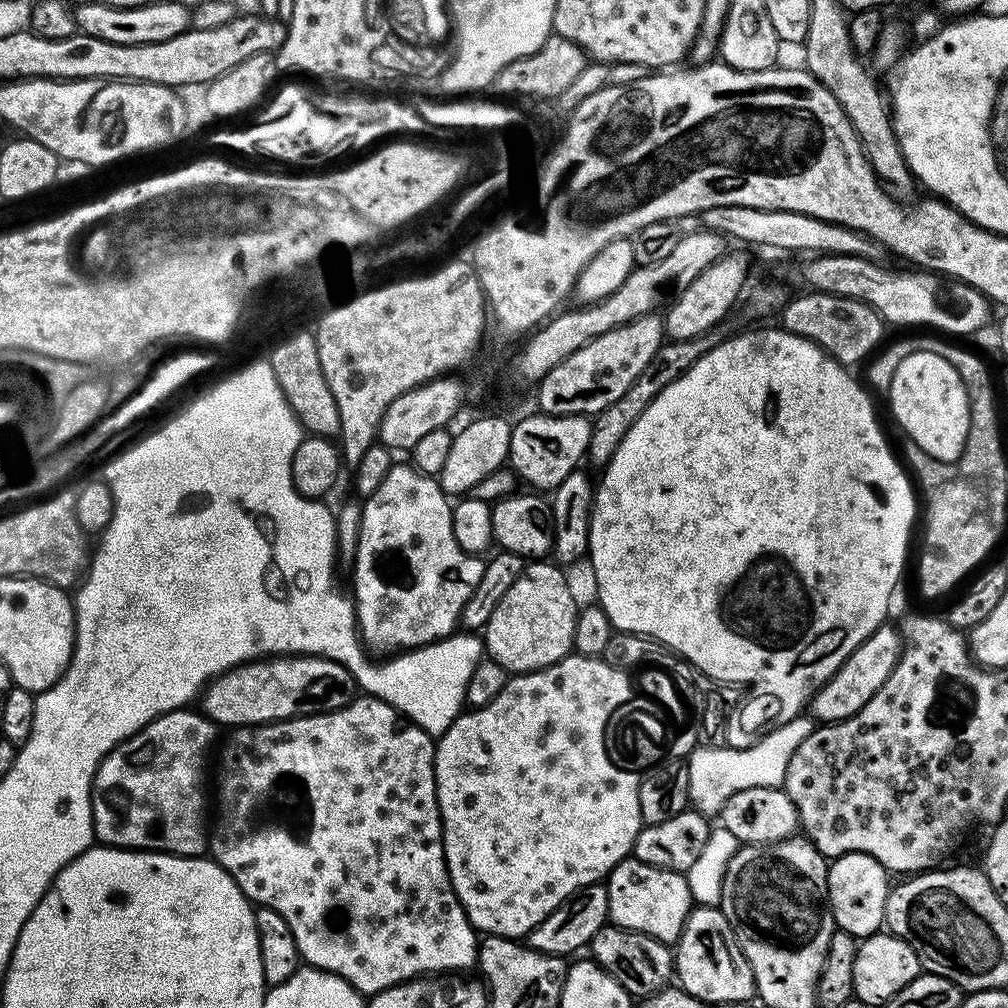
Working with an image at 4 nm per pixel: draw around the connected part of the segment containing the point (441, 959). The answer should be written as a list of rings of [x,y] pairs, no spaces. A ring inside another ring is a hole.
[[[360,694],[360,695],[357,695],[357,697],[356,697],[356,699],[354,699],[354,700],[351,700],[351,702],[350,702],[350,703],[348,703],[348,705],[347,705],[347,706],[346,706],[346,707],[344,707],[344,708],[339,708],[339,709],[338,709],[338,710],[334,710],[334,711],[333,711],[333,712],[319,712],[319,713],[318,713],[318,715],[316,715],[316,716],[296,716],[296,717],[295,717],[295,718],[293,718],[293,719],[292,719],[292,720],[280,720],[280,721],[279,721],[279,722],[277,722],[277,723],[276,723],[276,724],[256,724],[256,725],[254,725],[254,726],[253,726],[253,728],[233,728],[233,729],[231,729],[231,731],[229,731],[229,732],[228,732],[228,733],[227,733],[227,735],[228,735],[228,737],[226,737],[226,738],[225,738],[225,740],[224,740],[224,745],[222,745],[222,746],[221,746],[221,748],[220,748],[220,769],[218,769],[218,770],[217,770],[217,772],[216,772],[216,784],[217,784],[217,786],[218,786],[218,787],[220,787],[220,801],[218,801],[218,802],[217,802],[217,804],[216,804],[216,833],[215,833],[215,832],[214,832],[214,831],[213,831],[213,832],[212,832],[212,833],[211,833],[211,836],[210,836],[210,856],[211,856],[211,859],[213,859],[213,860],[215,860],[215,861],[216,861],[216,863],[217,863],[217,864],[219,864],[219,865],[220,865],[220,867],[222,867],[222,868],[224,868],[224,869],[226,869],[226,870],[227,870],[227,872],[228,872],[228,873],[229,873],[229,874],[231,874],[231,876],[232,876],[232,877],[233,877],[233,878],[234,878],[234,882],[235,882],[235,883],[236,883],[236,884],[237,884],[237,886],[238,886],[238,887],[240,887],[240,888],[241,888],[241,889],[242,889],[242,890],[243,890],[243,892],[244,892],[244,895],[245,895],[245,896],[247,896],[247,897],[248,897],[248,899],[249,899],[249,900],[251,900],[251,901],[252,901],[252,903],[253,903],[253,905],[256,905],[256,906],[259,906],[259,907],[261,907],[261,908],[269,908],[269,909],[270,909],[270,910],[274,910],[274,911],[275,911],[275,912],[277,912],[277,913],[278,913],[278,914],[282,914],[282,918],[286,918],[286,926],[290,926],[290,934],[294,934],[294,938],[295,938],[295,939],[296,939],[296,941],[297,941],[297,942],[298,942],[298,950],[299,950],[299,951],[300,951],[300,959],[301,959],[301,961],[303,961],[303,963],[304,963],[304,964],[305,964],[305,965],[308,965],[308,966],[311,966],[311,967],[314,967],[314,968],[320,968],[320,969],[322,969],[322,971],[323,971],[323,972],[332,972],[332,973],[333,973],[333,974],[335,974],[335,976],[341,976],[341,978],[342,978],[342,979],[344,979],[344,980],[345,980],[345,981],[346,981],[346,982],[350,982],[350,986],[354,986],[354,987],[355,987],[355,988],[356,988],[356,991],[357,991],[357,992],[359,992],[359,993],[361,993],[361,994],[363,994],[363,995],[364,995],[364,996],[365,996],[365,997],[368,997],[368,998],[371,998],[371,997],[373,997],[373,996],[375,996],[375,995],[376,995],[376,993],[378,993],[378,992],[381,992],[381,991],[382,991],[382,990],[386,990],[386,989],[387,989],[387,988],[389,988],[389,987],[390,987],[390,986],[394,986],[394,985],[395,985],[395,984],[403,984],[403,983],[404,983],[404,981],[405,981],[405,980],[414,980],[414,979],[417,979],[417,978],[424,978],[424,977],[427,977],[427,976],[428,976],[428,975],[429,975],[429,974],[448,974],[448,973],[444,973],[444,972],[452,972],[452,971],[454,971],[454,970],[455,970],[455,968],[468,968],[468,967],[470,967],[470,966],[471,966],[471,964],[472,964],[472,967],[473,967],[473,965],[475,965],[475,964],[476,964],[476,963],[477,963],[477,960],[478,960],[478,933],[477,933],[477,931],[476,931],[476,929],[475,929],[475,928],[473,928],[473,926],[472,926],[472,924],[471,924],[471,923],[470,923],[470,922],[469,922],[469,921],[468,921],[468,915],[467,915],[467,914],[466,914],[466,910],[465,910],[465,909],[464,909],[464,907],[463,907],[463,906],[462,906],[462,902],[461,902],[461,901],[460,901],[460,899],[459,899],[459,898],[458,898],[458,894],[457,894],[457,893],[456,893],[456,892],[455,892],[455,890],[454,890],[454,889],[452,889],[452,879],[451,879],[451,878],[450,878],[450,877],[449,877],[449,876],[448,876],[448,866],[447,866],[447,864],[445,864],[445,863],[444,863],[444,837],[443,837],[443,834],[444,834],[444,825],[443,825],[443,824],[441,824],[441,823],[440,823],[440,807],[439,807],[439,806],[438,806],[438,798],[437,798],[437,797],[436,797],[436,745],[435,745],[435,743],[434,743],[434,740],[433,740],[433,737],[431,737],[431,736],[429,736],[429,735],[428,735],[428,733],[426,733],[426,732],[423,732],[423,730],[421,730],[421,728],[420,728],[420,727],[418,727],[418,725],[417,725],[417,724],[413,724],[413,723],[412,723],[412,721],[411,721],[411,720],[409,720],[409,719],[407,719],[407,718],[405,718],[405,717],[403,717],[403,716],[401,716],[401,715],[400,715],[400,713],[399,713],[399,712],[397,712],[397,710],[396,710],[396,708],[395,708],[395,707],[394,707],[394,706],[390,706],[390,705],[389,705],[389,704],[387,704],[387,702],[386,702],[386,701],[385,701],[385,700],[379,700],[379,699],[378,699],[378,698],[377,698],[377,697],[376,697],[376,696],[370,696],[370,695],[367,695],[367,694]]]

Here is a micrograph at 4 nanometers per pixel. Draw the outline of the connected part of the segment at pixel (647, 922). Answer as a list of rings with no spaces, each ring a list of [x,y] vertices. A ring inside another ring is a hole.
[[[629,858],[618,862],[606,877],[609,894],[608,920],[615,927],[641,932],[672,946],[679,940],[684,923],[694,907],[685,873],[646,866],[646,862]]]

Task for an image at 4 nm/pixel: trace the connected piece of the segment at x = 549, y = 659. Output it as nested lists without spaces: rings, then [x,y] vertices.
[[[549,562],[525,563],[524,573],[502,594],[502,602],[494,606],[494,614],[484,623],[482,629],[482,648],[493,660],[498,662],[510,674],[537,672],[558,663],[562,657],[569,655],[574,648],[574,630],[578,615],[578,603],[572,597],[572,588],[563,576],[561,569],[555,563]]]

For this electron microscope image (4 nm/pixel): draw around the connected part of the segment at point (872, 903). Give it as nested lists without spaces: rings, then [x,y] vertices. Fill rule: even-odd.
[[[861,852],[837,856],[828,865],[827,905],[832,910],[839,931],[863,938],[881,931],[884,924],[884,907],[890,891],[890,873],[872,856]]]

